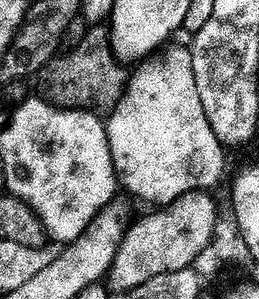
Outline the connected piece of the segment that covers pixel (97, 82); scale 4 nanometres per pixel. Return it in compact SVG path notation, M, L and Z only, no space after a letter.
M100 26L77 46L73 52L57 54L38 75L39 95L49 104L65 110L87 110L108 114L116 107L129 84L129 73L124 73L107 27Z

